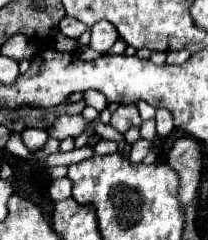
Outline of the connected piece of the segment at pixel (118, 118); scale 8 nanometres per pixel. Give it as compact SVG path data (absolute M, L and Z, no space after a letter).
M120 105L120 107L116 109L116 113L112 115L110 125L112 125L116 131L120 131L120 133L128 131L130 127L140 127L140 125L142 125L142 119L140 119L140 113L138 113L136 105Z

